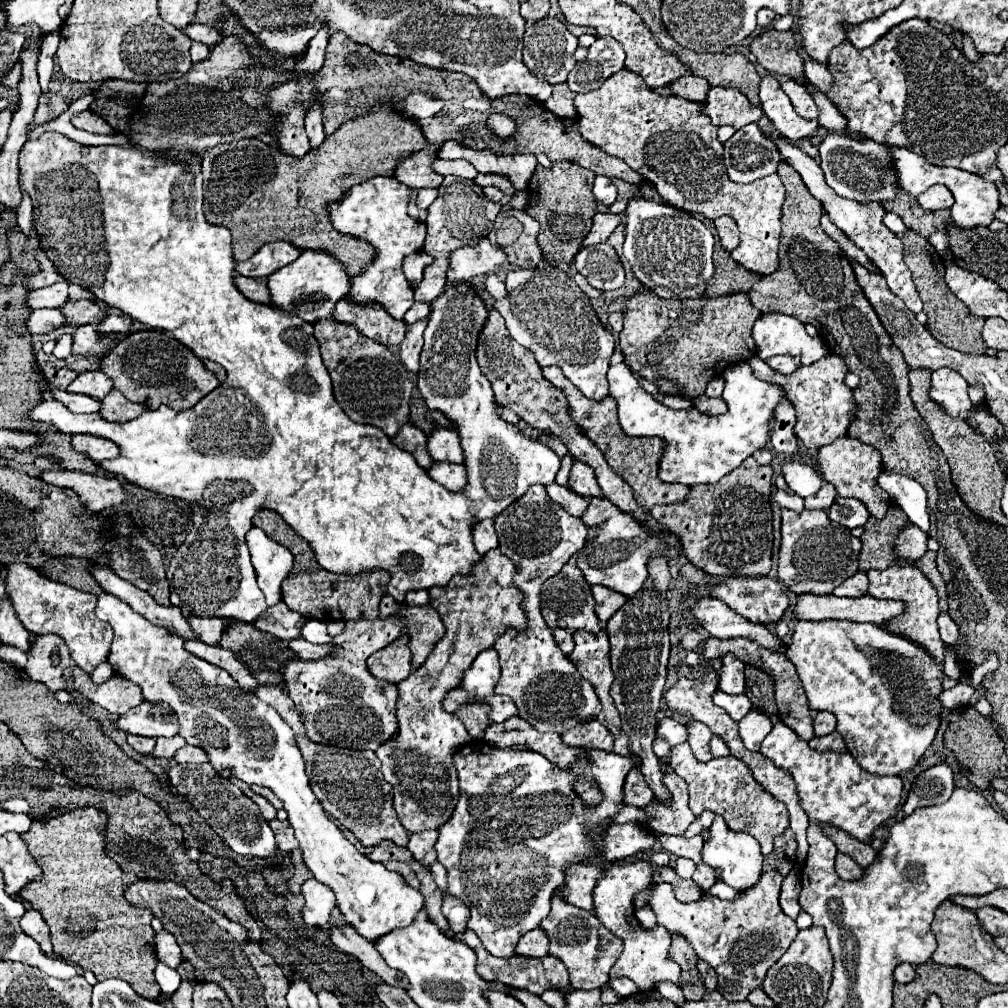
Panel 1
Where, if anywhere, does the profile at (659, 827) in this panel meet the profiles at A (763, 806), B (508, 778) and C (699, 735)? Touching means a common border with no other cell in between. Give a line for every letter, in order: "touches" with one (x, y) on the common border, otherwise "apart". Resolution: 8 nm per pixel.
A: touches (687, 789)
B: touches (645, 830)
C: apart

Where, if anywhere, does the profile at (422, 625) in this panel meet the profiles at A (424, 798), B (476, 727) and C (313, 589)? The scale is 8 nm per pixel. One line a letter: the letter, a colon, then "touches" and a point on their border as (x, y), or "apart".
A: touches (439, 640)
B: apart
C: apart

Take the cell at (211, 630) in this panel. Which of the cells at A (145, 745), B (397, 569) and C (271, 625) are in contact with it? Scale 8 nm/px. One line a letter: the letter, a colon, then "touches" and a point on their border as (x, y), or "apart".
A: apart
B: touches (210, 616)
C: apart

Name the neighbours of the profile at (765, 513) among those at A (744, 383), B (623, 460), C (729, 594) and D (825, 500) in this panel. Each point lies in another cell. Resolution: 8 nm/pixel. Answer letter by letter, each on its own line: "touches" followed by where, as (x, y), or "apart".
A: touches (724, 475)
B: touches (672, 503)
C: touches (743, 576)
D: apart

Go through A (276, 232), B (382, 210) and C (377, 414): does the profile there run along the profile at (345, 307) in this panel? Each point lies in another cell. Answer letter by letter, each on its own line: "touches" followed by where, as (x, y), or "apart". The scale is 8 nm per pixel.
A: apart
B: touches (375, 303)
C: touches (359, 331)

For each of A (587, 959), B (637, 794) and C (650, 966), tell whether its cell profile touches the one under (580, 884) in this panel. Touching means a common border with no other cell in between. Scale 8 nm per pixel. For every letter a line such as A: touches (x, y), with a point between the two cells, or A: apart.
A: touches (572, 903)
B: apart
C: touches (594, 885)

